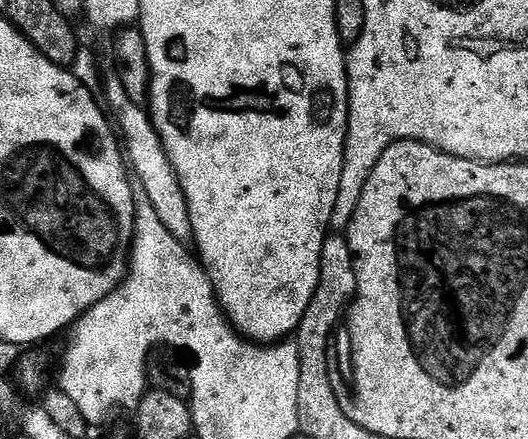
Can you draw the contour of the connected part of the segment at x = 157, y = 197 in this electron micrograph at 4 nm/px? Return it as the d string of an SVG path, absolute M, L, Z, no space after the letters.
M116 77L106 78L105 91L109 94L109 99L113 102L113 107L117 110L117 119L121 122L119 135L123 140L123 149L127 154L128 162L131 164L131 171L134 176L141 178L141 187L144 198L155 205L155 213L159 213L159 218L176 239L182 241L192 240L193 230L191 229L191 213L187 209L187 197L183 193L183 185L179 185L179 177L163 149L163 141L155 129L152 119L149 117L146 108L135 105L131 97L127 97L127 92L123 90L123 85Z

